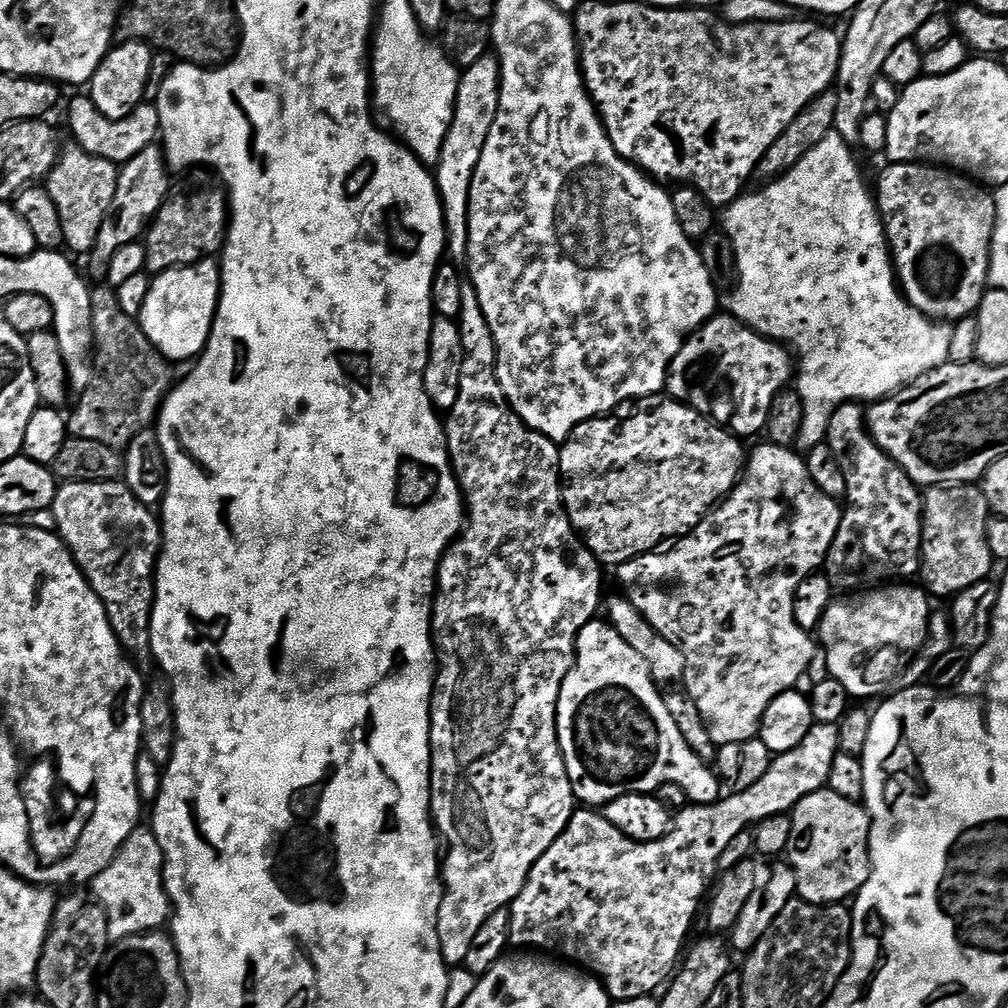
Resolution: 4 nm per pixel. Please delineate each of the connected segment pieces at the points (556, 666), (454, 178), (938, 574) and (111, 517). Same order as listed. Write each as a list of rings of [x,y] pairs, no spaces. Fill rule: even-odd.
[[[465,286],[462,290],[462,310],[460,311],[458,323],[460,326],[460,333],[462,334],[462,382],[460,383],[458,402],[454,402],[454,406],[447,409],[446,412],[446,431],[448,433],[448,456],[452,459],[452,471],[456,473],[456,480],[460,483],[460,490],[464,494],[468,517],[460,535],[449,544],[447,552],[444,553],[444,557],[440,560],[440,570],[436,582],[436,595],[432,605],[432,635],[439,652],[438,667],[436,669],[436,685],[432,691],[432,819],[435,827],[438,829],[439,835],[443,837],[443,839],[444,836],[448,839],[448,856],[446,852],[442,860],[442,895],[440,898],[440,909],[438,910],[438,942],[442,946],[442,958],[444,959],[444,963],[449,966],[455,966],[455,964],[457,964],[457,966],[463,965],[466,954],[470,954],[470,946],[474,943],[474,938],[478,934],[480,927],[486,922],[486,918],[490,918],[490,914],[501,911],[505,906],[511,905],[512,900],[518,898],[518,894],[522,890],[524,883],[527,882],[530,870],[538,862],[538,858],[542,858],[542,854],[546,854],[546,850],[550,850],[552,843],[564,833],[566,826],[571,822],[573,812],[577,811],[578,801],[576,795],[572,793],[572,783],[566,774],[566,762],[564,761],[564,755],[562,754],[560,743],[558,742],[556,711],[558,710],[558,694],[562,690],[562,682],[574,663],[578,634],[597,615],[596,607],[600,604],[600,571],[602,571],[600,561],[596,559],[596,556],[589,548],[584,547],[583,540],[576,535],[576,529],[572,527],[571,522],[568,520],[568,512],[564,508],[564,489],[560,478],[560,448],[558,447],[557,441],[546,438],[542,433],[536,432],[533,428],[528,427],[528,425],[520,419],[520,415],[508,405],[508,399],[502,390],[502,386],[498,382],[498,374],[496,373],[496,343],[494,342],[494,334],[490,330],[490,326],[486,320],[486,314],[482,312],[482,306],[476,297],[476,292],[471,286]]]
[[[489,54],[478,58],[474,66],[461,71],[454,118],[450,122],[446,142],[442,146],[440,160],[434,166],[436,185],[444,207],[444,221],[448,235],[446,252],[456,262],[464,262],[468,258],[470,182],[474,182],[474,170],[478,170],[478,158],[482,158],[482,146],[486,146],[490,126],[494,126],[494,118],[498,118],[499,101],[500,61],[495,55]]]
[[[976,484],[932,486],[923,493],[922,499],[924,501],[924,543],[919,575],[924,576],[924,584],[933,597],[936,595],[955,598],[970,586],[989,579],[993,575],[994,561],[990,554],[990,542],[986,538],[986,526],[990,513],[984,490]]]
[[[107,480],[106,482],[64,482],[57,487],[56,497],[52,503],[50,511],[56,519],[56,532],[68,551],[76,559],[76,564],[80,568],[80,573],[88,579],[88,584],[94,590],[94,594],[98,594],[98,598],[104,604],[104,609],[108,615],[110,626],[114,630],[116,637],[120,639],[120,644],[124,647],[124,651],[129,657],[148,656],[152,646],[152,607],[154,606],[154,598],[156,597],[156,561],[160,558],[160,542],[162,539],[162,524],[151,507],[142,502],[138,502],[138,498],[134,498],[134,494],[128,489],[128,485],[123,482]]]

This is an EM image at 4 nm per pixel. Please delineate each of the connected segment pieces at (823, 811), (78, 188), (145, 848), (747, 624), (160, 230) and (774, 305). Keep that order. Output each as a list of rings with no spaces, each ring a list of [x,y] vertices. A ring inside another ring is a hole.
[[[821,790],[802,798],[802,802],[798,802],[798,806],[792,809],[790,815],[792,825],[786,860],[792,865],[792,871],[796,874],[799,899],[811,904],[838,904],[851,901],[868,880],[870,867],[868,839],[872,825],[872,820],[868,817],[868,809],[863,803],[842,798],[842,794]]]
[[[75,146],[65,147],[61,151],[56,165],[46,178],[46,187],[62,218],[64,248],[69,253],[91,253],[98,242],[106,210],[110,210],[110,202],[114,202],[114,190],[118,190],[119,177],[120,168],[114,162],[106,162],[106,158],[98,158]]]
[[[141,826],[126,838],[116,857],[92,881],[90,892],[108,919],[109,941],[160,930],[169,923],[170,901],[164,888],[164,855],[151,827]]]
[[[771,442],[763,443],[758,445],[753,452],[751,449],[746,460],[746,467],[732,493],[724,497],[694,531],[679,537],[675,543],[663,550],[636,556],[633,560],[627,560],[625,564],[619,565],[615,569],[621,586],[628,591],[625,592],[627,600],[646,617],[650,626],[654,626],[654,630],[658,630],[658,634],[662,634],[662,638],[670,641],[682,654],[682,658],[686,662],[683,687],[688,696],[694,698],[694,702],[706,722],[706,730],[710,730],[710,738],[718,746],[757,739],[760,735],[760,723],[766,714],[766,706],[770,706],[770,702],[778,694],[793,691],[799,685],[796,683],[800,679],[802,681],[805,679],[810,662],[818,654],[818,648],[810,633],[802,626],[798,626],[798,622],[794,618],[794,598],[800,583],[808,576],[819,573],[823,569],[824,560],[828,557],[828,551],[834,542],[834,534],[838,534],[842,515],[842,508],[838,501],[830,498],[822,490],[818,490],[814,478],[810,478],[810,470],[805,457],[799,451],[783,448]]]
[[[200,188],[197,192],[176,190],[169,195],[148,225],[142,240],[146,254],[144,266],[149,273],[159,274],[171,268],[185,268],[221,255],[228,235],[230,204],[225,193],[217,188]]]
[[[832,131],[829,136],[822,138],[798,166],[794,166],[789,172],[777,176],[775,180],[760,186],[757,192],[749,191],[739,196],[733,204],[727,205],[722,216],[722,228],[728,240],[734,246],[736,255],[736,276],[740,285],[732,296],[731,315],[741,320],[747,328],[753,328],[759,336],[765,336],[767,340],[774,340],[783,344],[798,357],[798,371],[794,376],[794,388],[802,398],[802,430],[798,441],[801,449],[807,450],[825,443],[828,435],[828,423],[838,410],[838,406],[849,402],[875,402],[883,400],[894,392],[899,392],[906,384],[913,384],[918,378],[922,378],[930,370],[941,368],[949,363],[951,336],[953,325],[948,322],[933,322],[929,317],[912,307],[904,295],[892,263],[892,253],[888,247],[888,236],[884,233],[884,222],[880,219],[880,210],[876,202],[873,189],[868,188],[864,176],[860,173],[860,164],[856,161],[853,145]]]

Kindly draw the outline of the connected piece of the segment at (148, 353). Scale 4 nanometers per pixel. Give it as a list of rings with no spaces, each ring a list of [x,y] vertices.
[[[108,286],[100,287],[92,293],[96,330],[92,381],[85,392],[79,393],[80,401],[72,416],[70,412],[67,417],[68,435],[123,450],[135,436],[155,425],[160,405],[174,387],[173,365],[146,338],[139,319],[122,310],[115,291]]]

